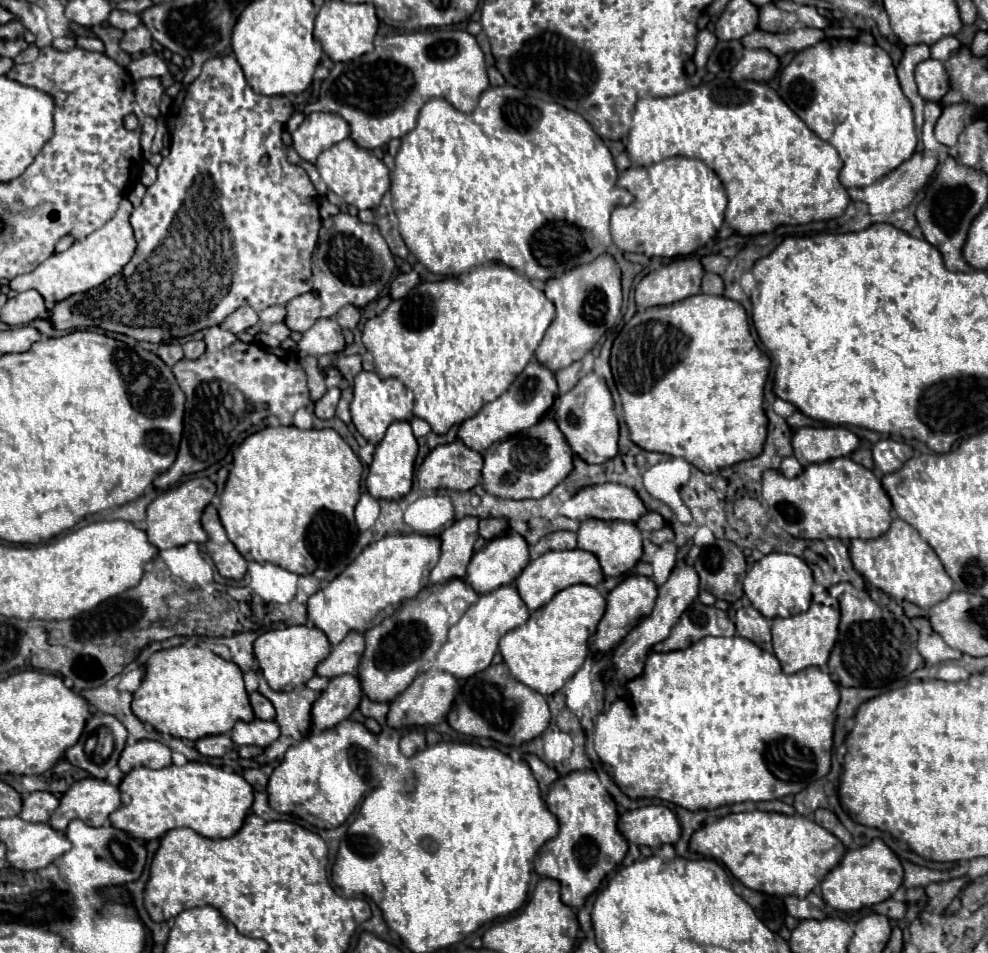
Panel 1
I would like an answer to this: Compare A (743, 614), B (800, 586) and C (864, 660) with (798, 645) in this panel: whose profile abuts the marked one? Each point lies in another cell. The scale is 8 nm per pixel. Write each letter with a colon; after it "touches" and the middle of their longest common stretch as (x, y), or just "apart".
A: touches (770, 632)
B: touches (793, 614)
C: touches (836, 638)

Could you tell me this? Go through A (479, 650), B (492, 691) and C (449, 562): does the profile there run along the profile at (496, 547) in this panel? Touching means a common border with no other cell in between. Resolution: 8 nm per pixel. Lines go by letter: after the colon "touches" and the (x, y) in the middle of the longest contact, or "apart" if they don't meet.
A: touches (497, 588)
B: apart
C: touches (467, 565)

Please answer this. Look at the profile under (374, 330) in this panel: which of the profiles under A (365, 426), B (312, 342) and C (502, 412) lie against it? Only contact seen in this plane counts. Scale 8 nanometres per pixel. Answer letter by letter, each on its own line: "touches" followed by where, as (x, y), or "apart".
A: touches (403, 383)
B: apart
C: touches (497, 396)

